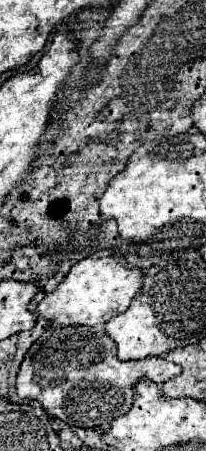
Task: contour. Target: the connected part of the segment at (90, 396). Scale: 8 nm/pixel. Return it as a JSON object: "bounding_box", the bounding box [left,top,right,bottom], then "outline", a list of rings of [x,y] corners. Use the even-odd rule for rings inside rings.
{"bounding_box":[16,325,180,427],"outline":[[[52,325],[26,353],[16,389],[24,399],[36,399],[54,417],[62,419],[72,427],[104,427],[112,419],[128,413],[134,401],[134,385],[140,379],[154,383],[166,383],[180,375],[180,365],[170,363],[162,357],[120,361],[116,345],[108,339],[104,327],[82,327],[82,325]]]}

